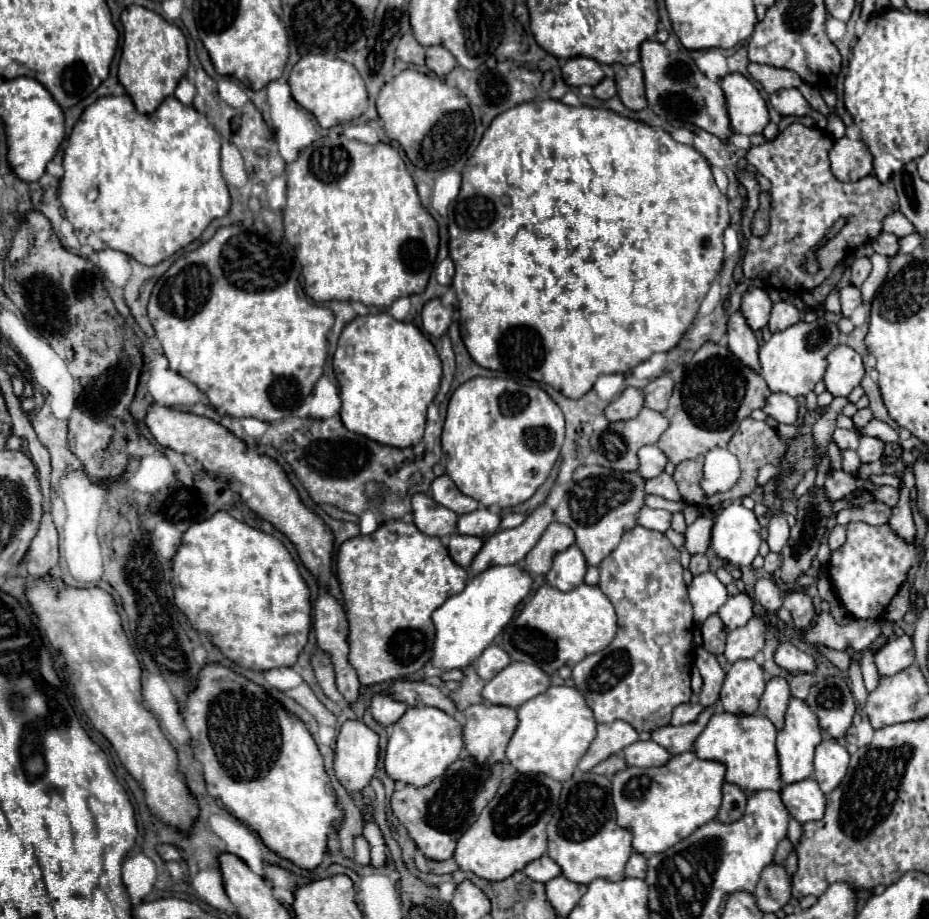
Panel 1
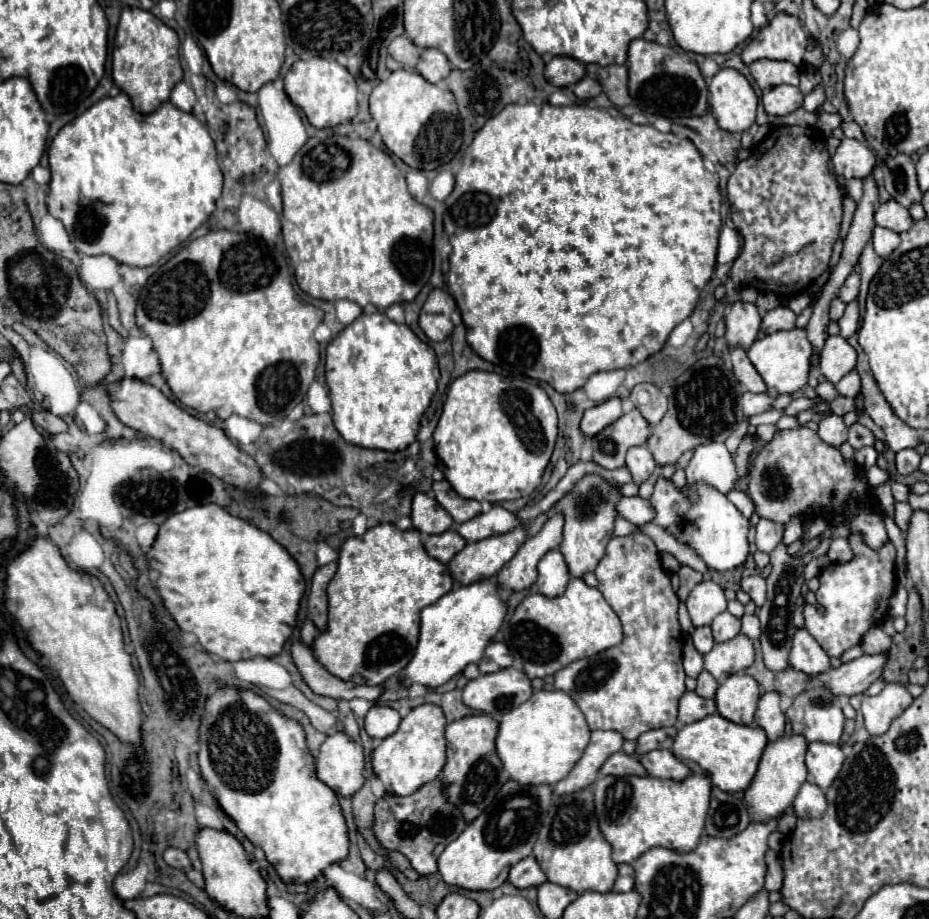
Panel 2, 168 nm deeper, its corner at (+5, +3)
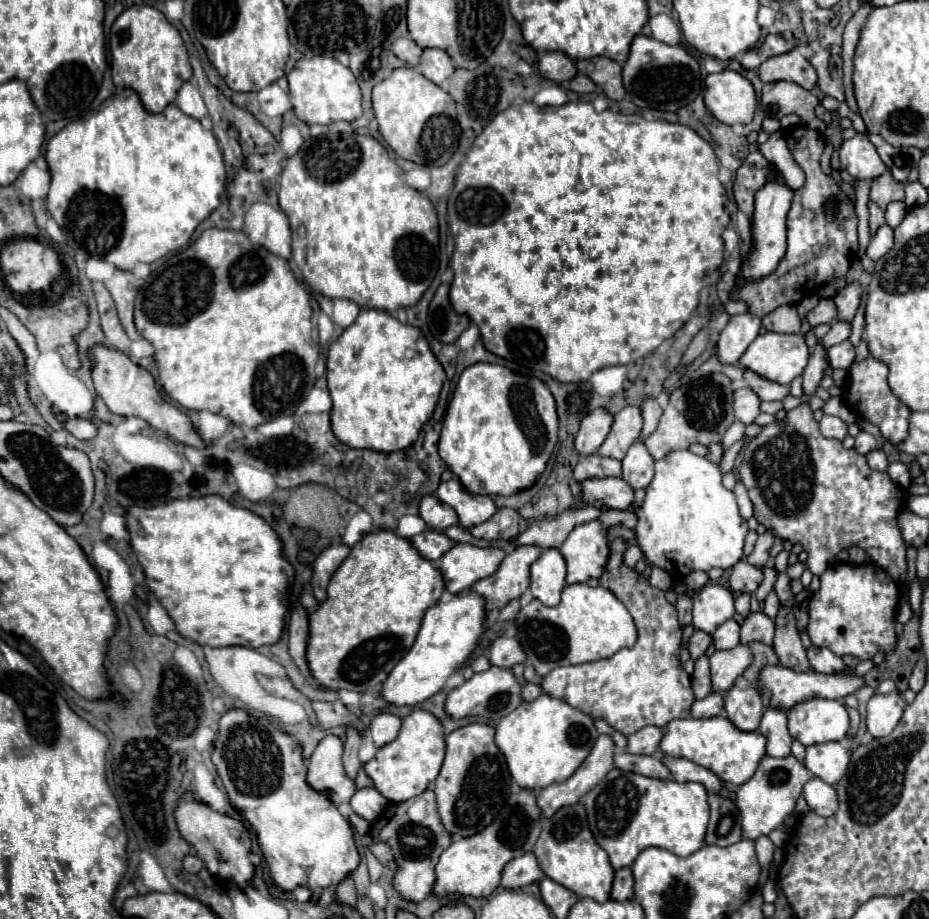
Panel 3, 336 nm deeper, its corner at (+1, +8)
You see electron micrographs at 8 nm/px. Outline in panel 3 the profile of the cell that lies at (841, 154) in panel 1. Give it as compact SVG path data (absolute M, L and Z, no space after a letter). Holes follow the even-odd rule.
M859 133L853 139L843 141L839 149L839 159L841 159L841 167L847 169L857 179L877 179L887 171L873 143Z

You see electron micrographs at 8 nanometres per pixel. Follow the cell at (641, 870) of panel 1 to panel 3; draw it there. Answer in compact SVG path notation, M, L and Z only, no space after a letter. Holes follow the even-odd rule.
M629 867L617 869L615 879L613 879L611 899L613 901L629 901L631 897L633 897L633 873Z

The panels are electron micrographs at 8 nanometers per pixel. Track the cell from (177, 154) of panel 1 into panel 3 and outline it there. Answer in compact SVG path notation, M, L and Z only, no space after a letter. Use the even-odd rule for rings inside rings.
M123 89L121 93L117 93L117 95L109 97L107 101L103 101L99 109L91 111L89 115L69 123L65 129L61 129L55 137L49 139L45 159L47 159L49 171L51 171L51 189L49 189L49 195L47 195L47 211L57 221L57 225L65 231L67 245L77 255L103 259L103 261L115 265L121 271L131 271L137 263L153 263L153 261L165 257L167 253L185 247L189 243L193 231L197 229L197 225L203 219L207 219L213 209L219 207L221 195L223 195L223 191L226 191L225 163L223 163L223 157L221 157L215 135L211 131L203 129L203 125L197 119L181 113L181 109L177 109L177 105L167 105L167 109L163 113L147 113L143 109L141 101L139 101L139 95L133 89Z

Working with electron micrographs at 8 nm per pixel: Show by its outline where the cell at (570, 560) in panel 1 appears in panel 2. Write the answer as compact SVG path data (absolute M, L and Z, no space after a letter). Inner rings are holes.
M549 550L541 558L537 570L539 570L537 590L541 594L553 598L553 596L561 596L565 592L565 586L571 580L571 574L569 574L567 562L559 550Z

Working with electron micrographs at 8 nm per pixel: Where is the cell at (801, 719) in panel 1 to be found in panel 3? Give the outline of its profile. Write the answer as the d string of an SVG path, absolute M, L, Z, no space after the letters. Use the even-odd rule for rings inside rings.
M763 757L755 775L743 783L737 789L735 805L741 815L741 829L743 837L757 841L761 835L769 835L773 829L781 827L785 817L789 817L795 809L795 801L803 791L803 785L809 781L809 771L803 763L799 763L795 757L787 759L775 759L775 757Z

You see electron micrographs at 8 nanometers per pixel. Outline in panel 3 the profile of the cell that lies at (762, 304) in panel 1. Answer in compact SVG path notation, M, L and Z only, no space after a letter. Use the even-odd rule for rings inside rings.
M743 313L743 315L733 315L729 319L729 323L725 325L725 329L719 335L717 341L717 359L723 365L735 365L741 355L745 353L745 349L753 343L753 339L759 335L761 329L761 319L751 315L751 313Z

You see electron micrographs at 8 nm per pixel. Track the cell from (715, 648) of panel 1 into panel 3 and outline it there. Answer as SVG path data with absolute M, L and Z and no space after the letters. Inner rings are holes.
M695 631L691 635L691 639L689 639L689 655L691 655L691 659L699 659L701 655L705 655L705 651L711 645L711 641L713 641L711 635L701 633L701 631Z

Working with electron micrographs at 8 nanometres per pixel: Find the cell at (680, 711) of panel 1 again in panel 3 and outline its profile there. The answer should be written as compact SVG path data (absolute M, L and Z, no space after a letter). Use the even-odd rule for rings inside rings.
M709 693L705 699L699 699L693 703L691 715L693 717L717 717L723 713L723 695L721 693Z

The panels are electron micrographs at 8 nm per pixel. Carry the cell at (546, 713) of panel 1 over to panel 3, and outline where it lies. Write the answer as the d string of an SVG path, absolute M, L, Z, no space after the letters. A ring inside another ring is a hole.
M545 693L531 703L521 703L513 713L505 715L495 731L495 743L505 755L511 779L519 787L533 791L567 781L591 753L599 737L589 715Z

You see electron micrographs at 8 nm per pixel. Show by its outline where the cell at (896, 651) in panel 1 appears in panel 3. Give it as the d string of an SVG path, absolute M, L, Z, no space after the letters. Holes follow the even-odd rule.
M767 665L759 671L759 685L761 689L769 691L769 705L771 709L781 709L783 713L787 713L793 705L801 703L801 701L809 701L815 697L825 697L825 699L841 699L847 697L849 693L853 693L855 689L859 689L863 685L863 677L855 675L853 671L845 673L845 675L823 675L823 673L799 673L793 669L787 669L783 665Z

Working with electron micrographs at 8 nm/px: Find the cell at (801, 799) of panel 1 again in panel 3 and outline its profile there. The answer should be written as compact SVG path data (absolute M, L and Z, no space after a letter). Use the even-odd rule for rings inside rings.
M813 777L811 781L807 781L803 795L815 813L823 817L831 817L837 813L837 791L833 785L825 783L823 779Z

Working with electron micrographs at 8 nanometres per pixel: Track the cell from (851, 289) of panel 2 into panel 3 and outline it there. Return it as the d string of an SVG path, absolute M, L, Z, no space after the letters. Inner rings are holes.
M851 283L851 285L843 287L841 293L833 299L835 307L837 307L835 321L847 321L849 323L857 313L859 299L861 299L861 285L859 283Z

